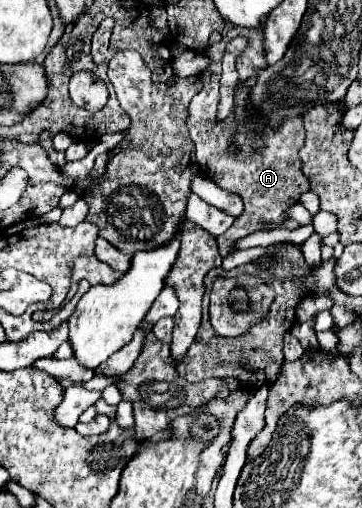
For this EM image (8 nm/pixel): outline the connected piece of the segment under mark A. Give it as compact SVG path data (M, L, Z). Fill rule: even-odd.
M233 27L223 39L221 43L213 45L209 49L209 57L213 59L213 65L201 73L201 81L203 81L203 89L199 91L199 95L193 97L191 105L189 105L189 135L195 143L195 159L199 163L199 167L213 177L213 181L217 181L217 185L221 185L227 191L237 193L243 203L245 209L239 217L235 217L235 223L231 225L231 229L227 233L223 233L221 237L217 237L219 243L219 253L221 257L227 257L235 243L255 231L261 231L265 223L283 223L287 221L285 211L289 207L293 207L295 203L299 203L299 197L303 193L309 191L309 179L303 175L301 171L301 159L299 159L299 151L305 145L305 129L303 129L303 119L301 117L289 117L285 119L281 125L277 127L269 127L267 131L257 133L255 129L249 129L249 125L239 125L237 119L233 119L233 115L229 115L225 121L217 121L217 103L219 103L219 63L225 51L225 45L237 37L243 35L249 39L249 45L245 49L245 53L237 59L237 71L239 77L243 81L253 83L255 81L255 71L257 69L265 69L265 53L263 53L263 33L257 29L237 29ZM235 147L237 153L229 153L229 149Z

